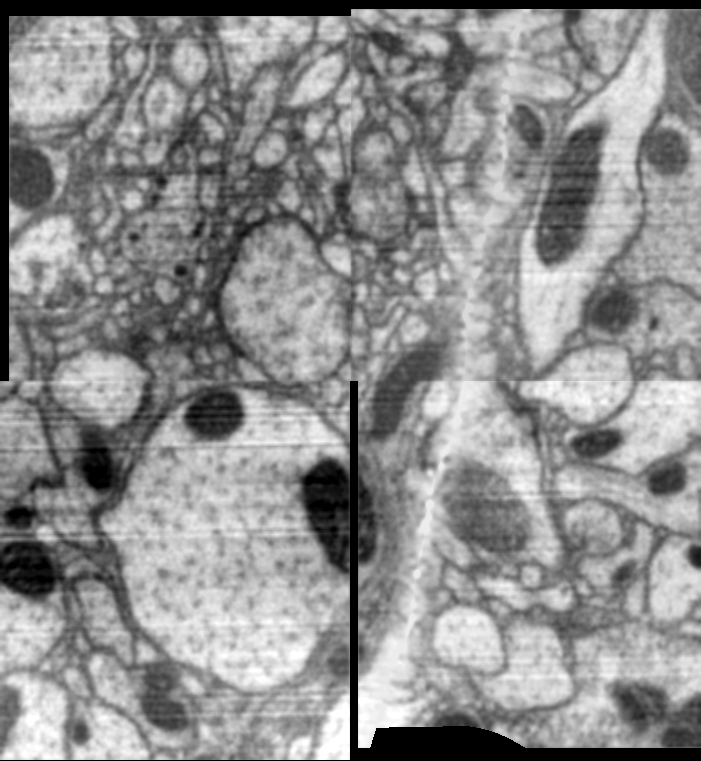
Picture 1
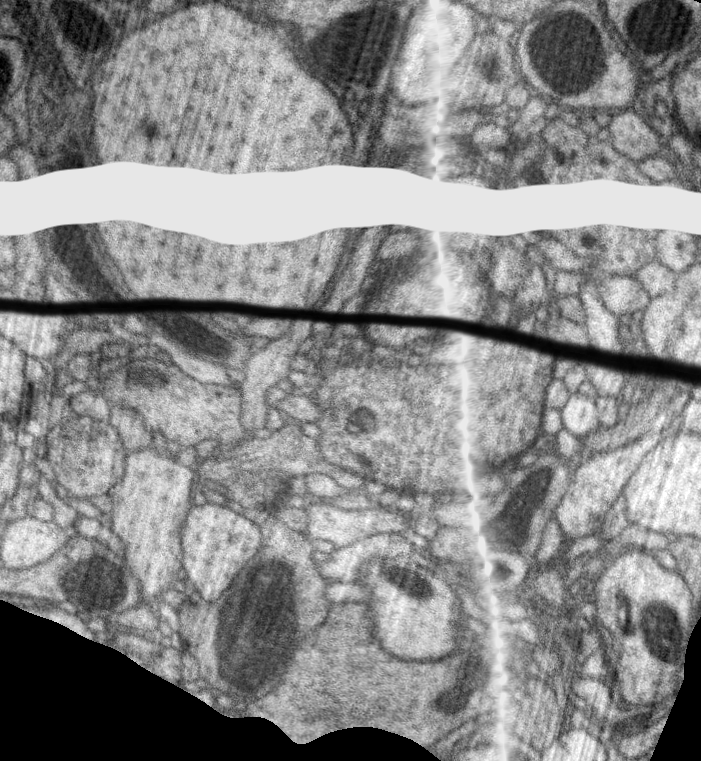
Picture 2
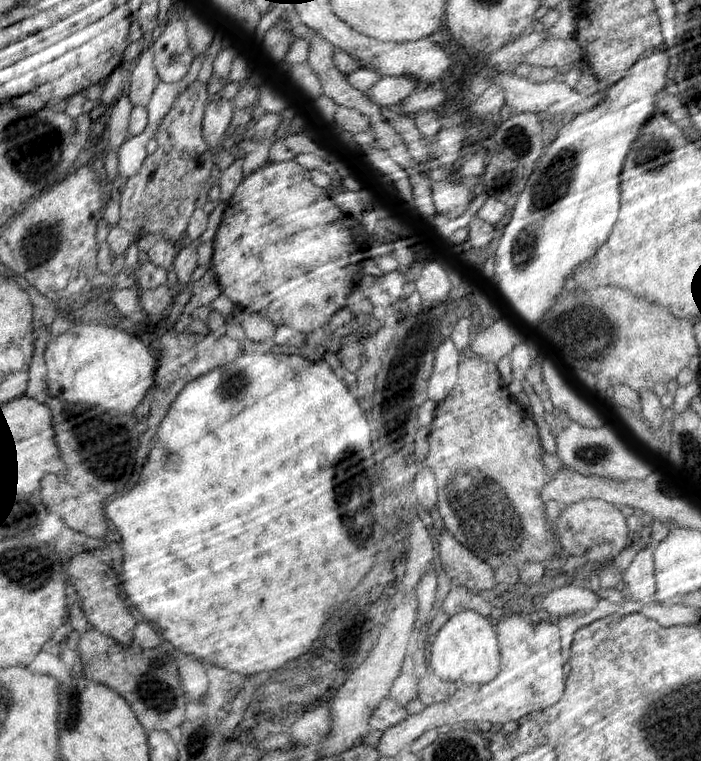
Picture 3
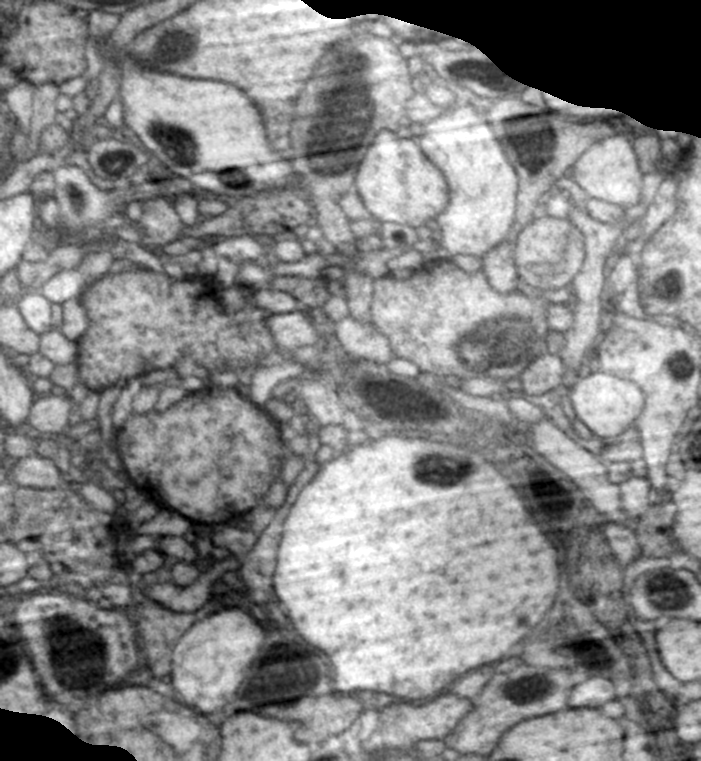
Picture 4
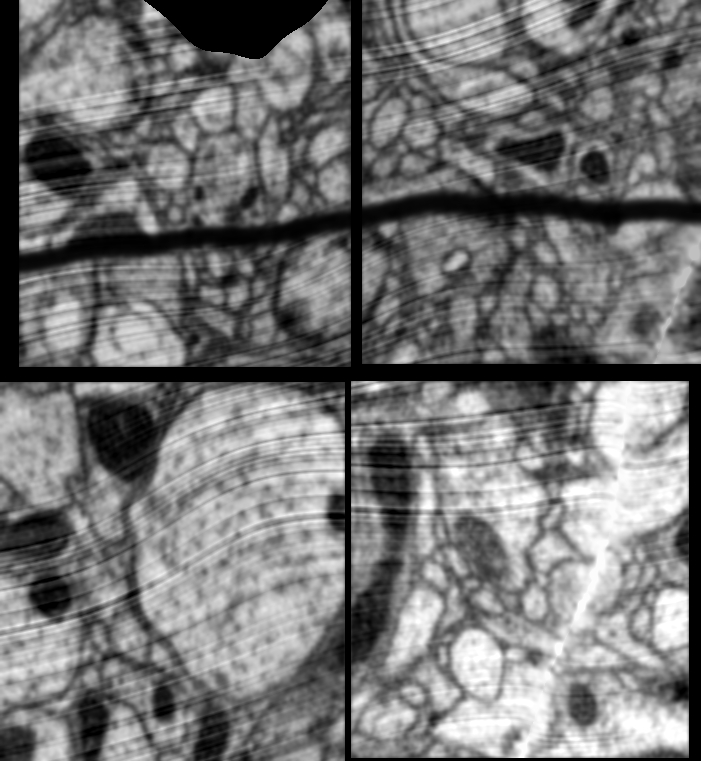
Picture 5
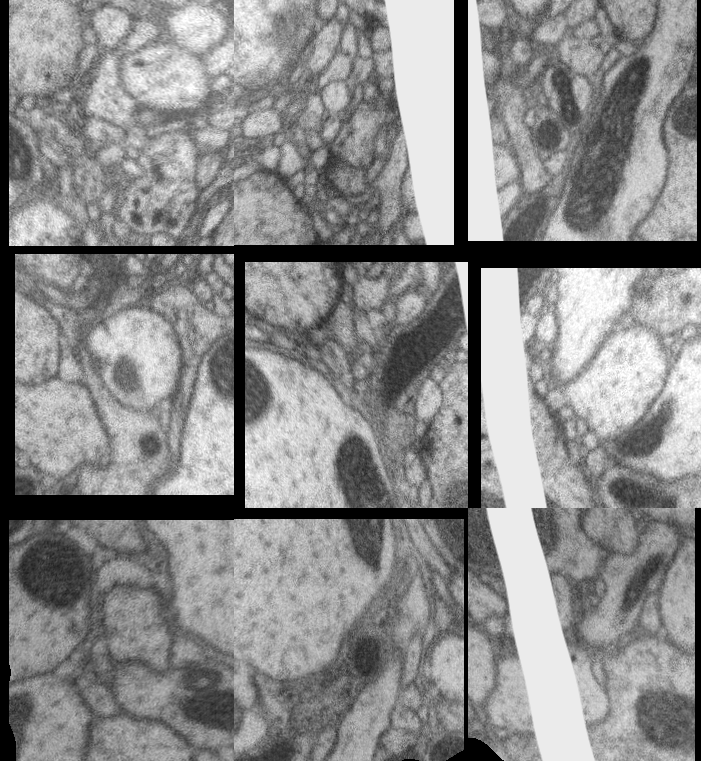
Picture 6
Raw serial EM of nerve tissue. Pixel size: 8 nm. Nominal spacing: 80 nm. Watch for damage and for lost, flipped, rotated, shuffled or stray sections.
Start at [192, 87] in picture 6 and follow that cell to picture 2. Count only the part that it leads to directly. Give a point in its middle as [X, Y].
[676, 248]

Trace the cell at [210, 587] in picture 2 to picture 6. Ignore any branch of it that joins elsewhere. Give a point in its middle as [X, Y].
[613, 390]

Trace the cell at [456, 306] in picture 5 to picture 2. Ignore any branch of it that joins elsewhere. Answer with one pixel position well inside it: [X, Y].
[298, 408]

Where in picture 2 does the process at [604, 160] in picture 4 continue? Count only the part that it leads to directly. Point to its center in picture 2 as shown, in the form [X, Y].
[29, 541]

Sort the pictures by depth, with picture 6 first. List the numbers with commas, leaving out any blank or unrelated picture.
6, 1, 3, 4, 5, 2

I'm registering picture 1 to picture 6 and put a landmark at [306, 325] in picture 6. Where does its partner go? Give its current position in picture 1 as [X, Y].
[318, 374]

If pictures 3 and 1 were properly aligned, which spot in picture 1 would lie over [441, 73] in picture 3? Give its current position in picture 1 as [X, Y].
[451, 62]

